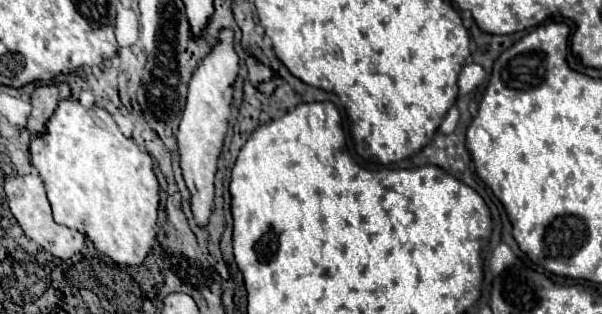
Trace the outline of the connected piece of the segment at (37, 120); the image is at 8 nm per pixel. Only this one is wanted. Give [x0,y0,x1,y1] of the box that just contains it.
[27,83,71,135]

